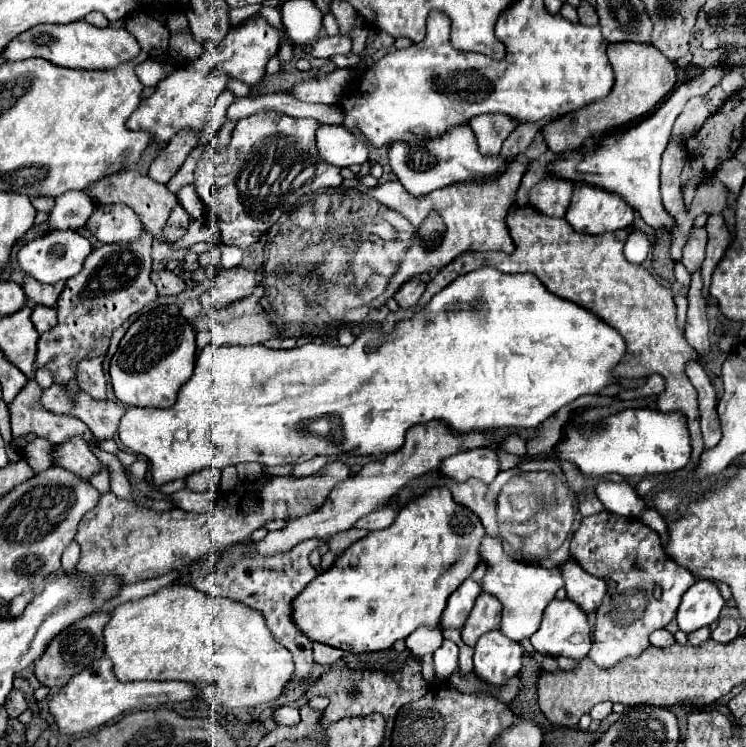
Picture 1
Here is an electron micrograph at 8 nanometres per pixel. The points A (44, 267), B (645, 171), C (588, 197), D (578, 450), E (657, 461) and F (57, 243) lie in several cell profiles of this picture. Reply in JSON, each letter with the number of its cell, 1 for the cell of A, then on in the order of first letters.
{"A":1,"B":2,"C":3,"D":4,"E":4,"F":1}

